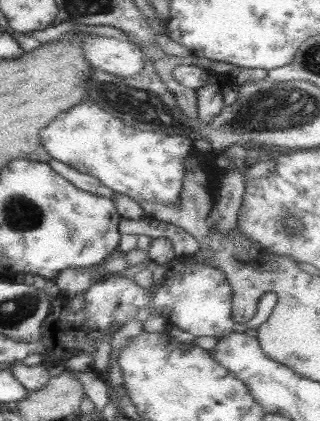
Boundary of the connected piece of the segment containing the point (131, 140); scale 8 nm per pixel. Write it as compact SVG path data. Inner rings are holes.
M88 99L56 116L39 132L39 142L49 158L97 178L112 192L135 202L177 205L184 176L183 157L192 146L189 138L135 130Z

